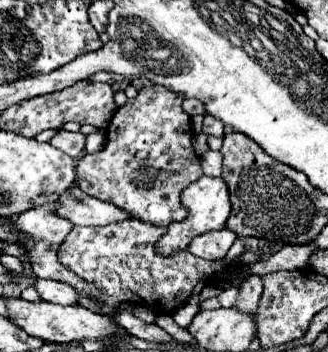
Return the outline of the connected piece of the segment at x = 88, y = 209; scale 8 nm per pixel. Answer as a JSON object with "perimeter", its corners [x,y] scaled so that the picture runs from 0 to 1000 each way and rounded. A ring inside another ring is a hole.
{"perimeter":[[[220,528],[207,545],[183,551],[177,563],[177,591],[171,608],[220,625],[220,636],[250,636],[250,642],[299,642],[299,636],[329,636],[354,625],[378,625],[378,602],[366,591],[348,591],[341,580],[317,580],[262,545],[250,545],[238,528]]]}

